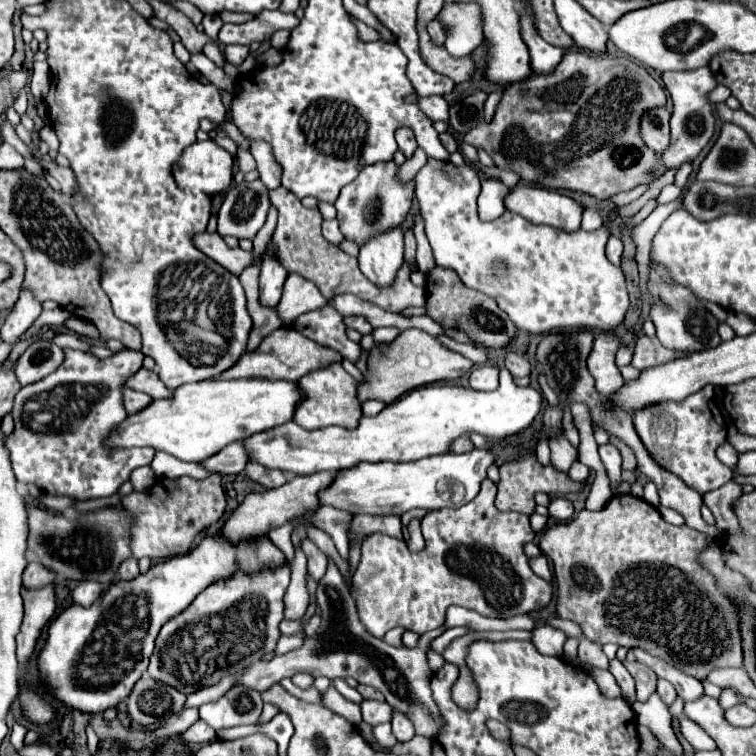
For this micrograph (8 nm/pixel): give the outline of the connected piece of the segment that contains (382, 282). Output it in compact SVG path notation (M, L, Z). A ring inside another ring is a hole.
M402 230L384 232L360 248L360 270L376 286L390 286L404 264Z

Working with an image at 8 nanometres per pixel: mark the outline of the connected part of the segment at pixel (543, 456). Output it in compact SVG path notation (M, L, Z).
M542 436L535 447L536 456L538 461L546 466L550 464L550 449L548 444L548 439L546 436Z

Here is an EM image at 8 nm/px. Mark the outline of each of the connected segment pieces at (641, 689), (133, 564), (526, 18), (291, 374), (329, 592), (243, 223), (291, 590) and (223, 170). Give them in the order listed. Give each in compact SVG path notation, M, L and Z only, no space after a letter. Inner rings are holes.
M624 660L624 666L628 668L628 672L632 674L632 678L636 680L636 696L638 696L638 702L646 702L648 696L656 690L656 674L646 668L642 662L628 662Z
M126 558L120 568L118 568L118 576L122 580L132 580L138 576L138 560L136 558Z
M520 6L520 12L522 12L522 38L530 50L530 64L532 64L532 70L536 72L536 76L550 76L556 66L560 64L562 60L562 54L564 50L562 48L556 48L548 42L544 42L536 30L534 30L534 22L530 20L530 12L528 8L524 10L524 6Z
M280 328L280 330L272 332L268 338L264 338L262 344L254 352L244 352L240 356L238 364L234 364L234 368L228 368L228 372L218 374L216 378L222 378L222 380L268 378L268 380L290 380L290 382L296 382L298 378L302 378L310 370L316 370L320 366L326 366L326 364L332 364L332 362L340 362L340 360L342 360L342 356L338 352L334 352L332 348L314 344L312 340L308 340L306 336L296 332L294 328Z
M328 558L328 570L322 576L322 580L318 582L316 598L318 598L318 606L322 608L322 626L320 626L318 634L314 638L306 638L306 642L294 652L274 656L272 660L258 660L258 664L252 664L238 678L238 684L264 692L272 684L280 682L282 678L290 678L296 672L306 672L312 676L326 676L330 680L334 680L338 676L346 678L350 674L360 684L368 684L368 686L374 686L376 690L380 690L384 694L386 702L394 710L408 716L408 720L414 724L414 730L418 736L426 736L432 742L436 742L438 728L442 726L442 716L438 716L438 704L434 704L434 698L430 692L432 670L426 668L426 648L428 648L430 640L440 636L444 630L438 628L438 630L432 630L432 632L420 636L420 640L414 648L406 648L406 646L394 648L394 646L388 646L382 640L374 638L360 624L350 590L344 584L344 578L332 558ZM326 644L328 644L328 654L326 654ZM402 676L408 678L408 682L402 682Z
M262 180L232 186L218 214L218 234L252 240L266 222L268 206L268 188Z
M296 548L296 558L290 564L292 580L284 596L286 604L286 618L300 620L308 608L308 592L306 592L306 556L300 548Z
M212 140L194 142L182 152L174 178L180 188L214 196L224 192L232 182L232 156Z

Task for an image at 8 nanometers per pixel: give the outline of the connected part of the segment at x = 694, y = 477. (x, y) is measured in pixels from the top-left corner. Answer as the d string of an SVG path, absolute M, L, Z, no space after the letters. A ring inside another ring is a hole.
M702 388L702 392L696 392L694 396L688 396L684 402L666 402L666 404L658 404L654 408L642 408L642 412L634 412L634 426L638 436L642 438L642 442L646 444L650 456L666 470L674 472L676 476L680 476L690 488L694 488L700 494L706 494L710 490L716 490L720 486L724 486L726 482L732 480L734 472L724 466L718 458L716 458L716 448L726 440L726 424L724 418L714 402L714 388ZM654 412L668 412L676 418L676 434L674 440L668 448L662 448L650 428L650 418ZM704 424L706 424L706 440L702 438L704 434Z

